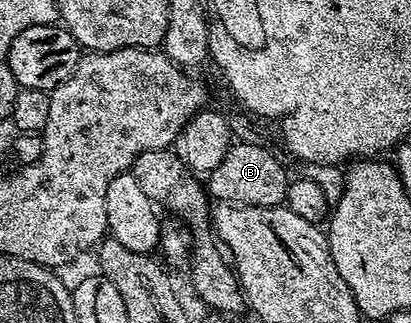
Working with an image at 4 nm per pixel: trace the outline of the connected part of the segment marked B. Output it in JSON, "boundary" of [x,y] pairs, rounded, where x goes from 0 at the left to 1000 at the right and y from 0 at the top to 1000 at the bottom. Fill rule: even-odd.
{"boundary":[[[579,433],[562,452],[555,483],[545,483],[545,498],[506,542],[506,601],[540,632],[681,638],[693,628],[708,560],[708,542],[696,542],[684,495],[652,455]]]}

